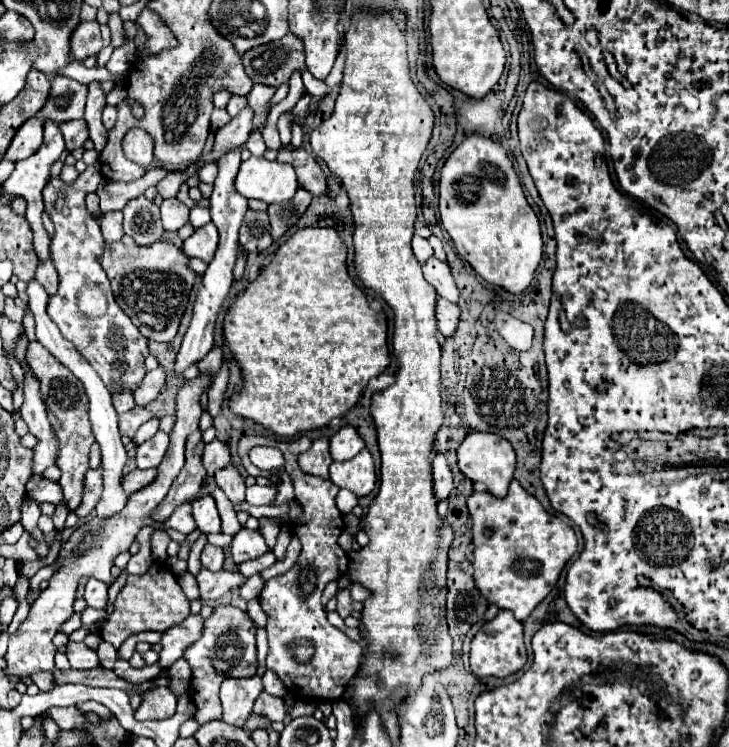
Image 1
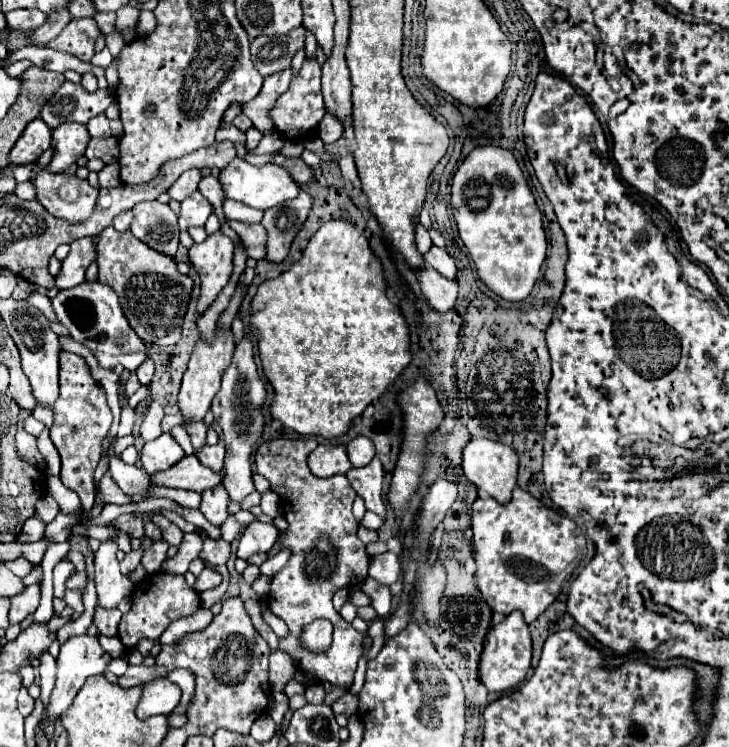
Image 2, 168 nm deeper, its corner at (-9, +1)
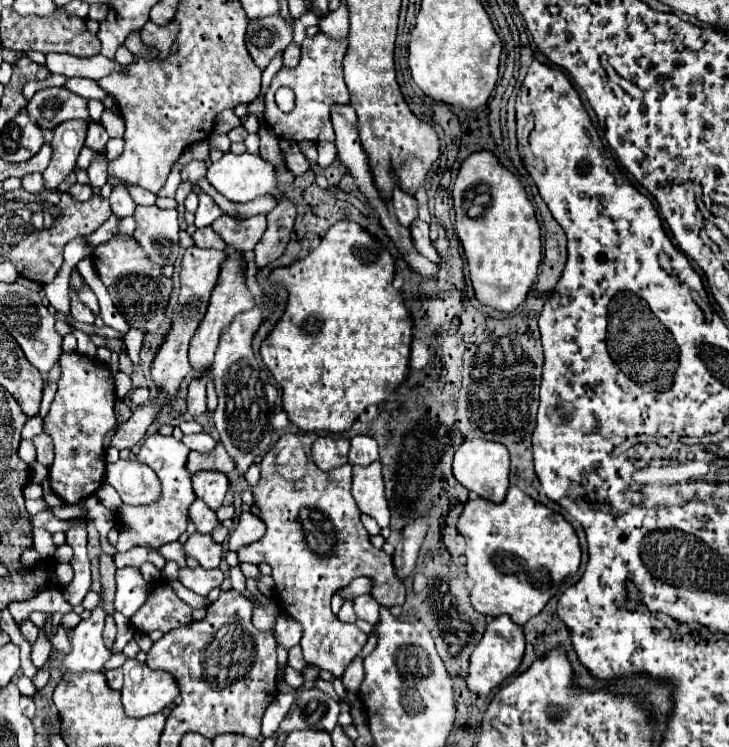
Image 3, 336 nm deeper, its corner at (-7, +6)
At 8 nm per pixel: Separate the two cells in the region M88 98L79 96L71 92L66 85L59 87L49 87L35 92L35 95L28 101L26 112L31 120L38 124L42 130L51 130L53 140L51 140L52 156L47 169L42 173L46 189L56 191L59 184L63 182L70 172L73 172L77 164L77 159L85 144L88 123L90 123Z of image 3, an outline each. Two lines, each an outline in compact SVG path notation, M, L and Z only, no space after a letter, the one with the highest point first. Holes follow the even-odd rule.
M66 85L35 92L28 101L26 112L42 130L51 130L67 120L90 119L88 98L71 92Z
M67 120L52 128L53 140L51 140L52 156L47 169L42 173L46 189L56 191L70 172L73 172L77 159L85 144L88 123L85 120Z

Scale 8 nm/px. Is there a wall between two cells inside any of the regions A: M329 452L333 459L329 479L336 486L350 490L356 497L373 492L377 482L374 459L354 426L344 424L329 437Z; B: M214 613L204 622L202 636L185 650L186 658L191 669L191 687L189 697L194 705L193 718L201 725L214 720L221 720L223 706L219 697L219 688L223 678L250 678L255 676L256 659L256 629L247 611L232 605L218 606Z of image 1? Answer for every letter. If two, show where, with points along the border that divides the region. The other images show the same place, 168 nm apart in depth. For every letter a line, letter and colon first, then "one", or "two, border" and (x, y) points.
A: two, border (364, 448), (347, 460), (333, 461)
B: one

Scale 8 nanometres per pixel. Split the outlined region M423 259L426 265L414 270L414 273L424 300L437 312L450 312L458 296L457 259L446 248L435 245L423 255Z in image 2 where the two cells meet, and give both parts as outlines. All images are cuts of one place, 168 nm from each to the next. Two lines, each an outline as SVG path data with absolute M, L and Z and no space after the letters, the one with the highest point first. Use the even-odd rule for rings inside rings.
M432 245L431 249L423 255L426 265L433 267L442 277L448 277L450 280L456 280L458 274L457 259L450 255L446 248Z
M430 265L421 266L414 273L426 303L437 312L450 312L457 302L458 282L442 277Z

